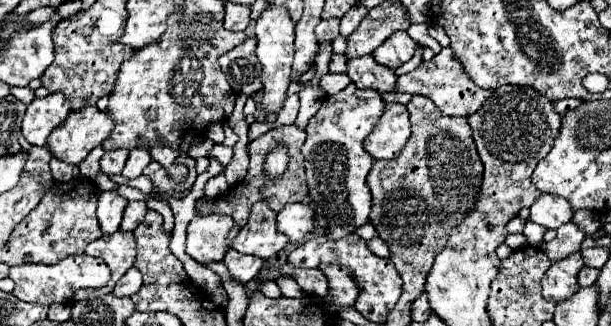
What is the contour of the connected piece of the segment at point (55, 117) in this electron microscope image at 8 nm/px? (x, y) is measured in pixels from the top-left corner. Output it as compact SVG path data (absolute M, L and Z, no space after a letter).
M49 93L47 97L35 97L27 105L27 113L23 117L21 133L31 145L45 145L51 129L61 125L71 111L69 101L63 93Z

